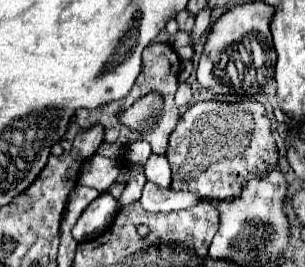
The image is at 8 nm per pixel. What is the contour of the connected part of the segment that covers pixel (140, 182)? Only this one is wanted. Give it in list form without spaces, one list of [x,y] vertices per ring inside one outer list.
[[[130,171],[130,179],[126,183],[126,189],[122,193],[122,197],[118,199],[118,209],[122,211],[122,207],[128,207],[130,203],[138,201],[142,195],[142,187],[146,183],[146,177],[142,171]]]

